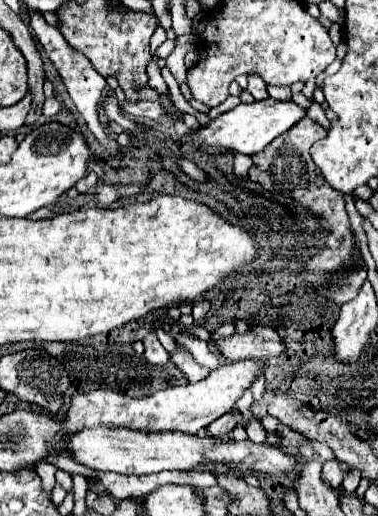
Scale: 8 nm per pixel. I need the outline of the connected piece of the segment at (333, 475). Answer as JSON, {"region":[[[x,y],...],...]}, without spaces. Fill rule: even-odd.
{"region":[[[336,459],[326,461],[326,463],[324,463],[322,477],[324,477],[324,481],[328,481],[334,489],[338,489],[340,483],[342,483],[342,477],[344,477],[344,471],[342,471],[342,467],[340,467],[340,461],[336,461]]]}

